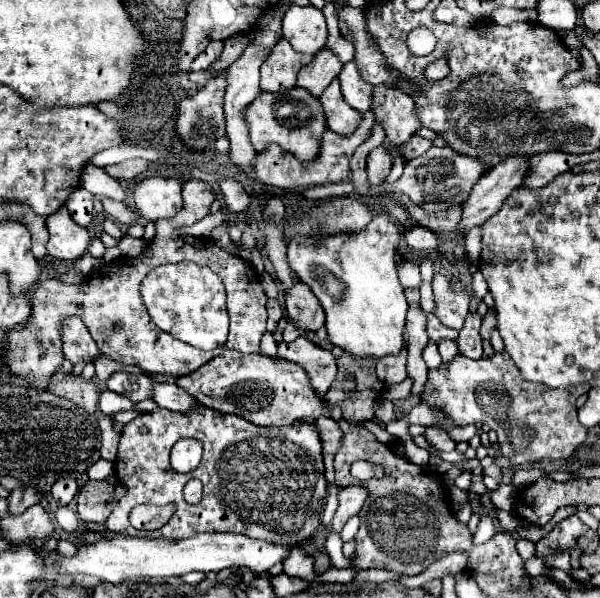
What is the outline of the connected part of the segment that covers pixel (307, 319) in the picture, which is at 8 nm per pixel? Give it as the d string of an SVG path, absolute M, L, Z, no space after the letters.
M296 282L286 292L286 314L292 324L306 332L316 332L324 324L324 312L316 296L304 282Z

